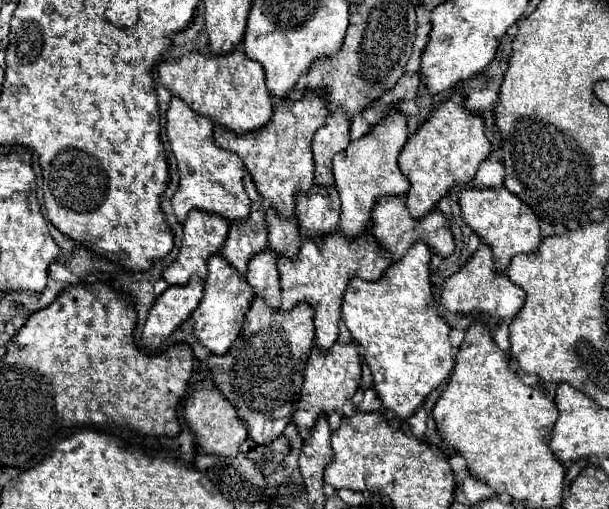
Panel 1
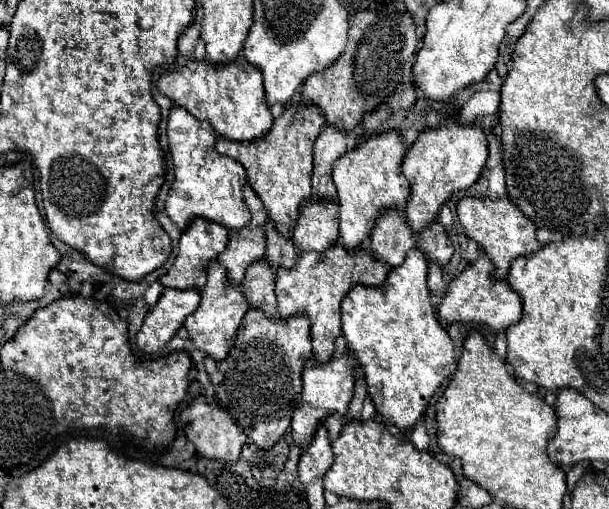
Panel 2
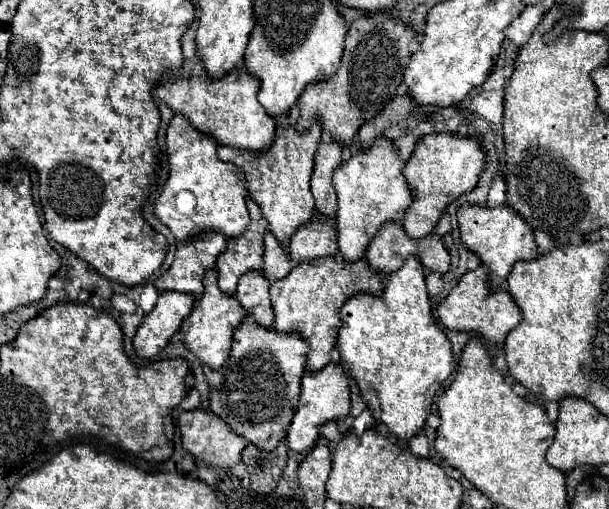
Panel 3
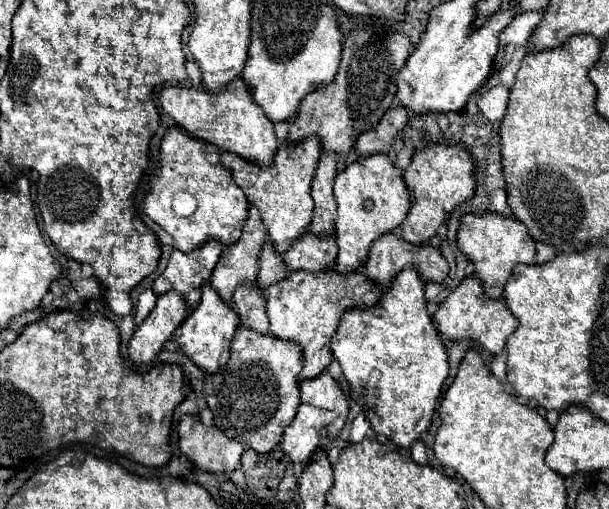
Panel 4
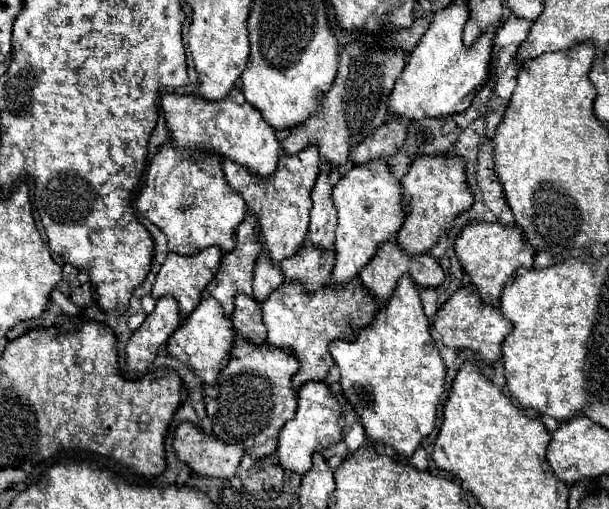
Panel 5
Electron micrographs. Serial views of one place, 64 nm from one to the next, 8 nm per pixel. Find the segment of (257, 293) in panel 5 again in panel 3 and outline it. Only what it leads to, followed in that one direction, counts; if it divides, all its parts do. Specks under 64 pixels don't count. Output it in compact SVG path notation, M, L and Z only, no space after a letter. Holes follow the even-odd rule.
M272 234L264 236L264 266L262 272L270 282L276 282L284 278L292 270L292 260L288 258L288 252L272 238Z

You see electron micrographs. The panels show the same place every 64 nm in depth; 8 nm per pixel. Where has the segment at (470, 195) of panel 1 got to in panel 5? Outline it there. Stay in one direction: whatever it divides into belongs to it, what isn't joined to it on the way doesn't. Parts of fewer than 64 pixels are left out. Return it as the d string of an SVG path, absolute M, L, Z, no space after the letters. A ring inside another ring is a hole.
M470 222L464 226L460 236L456 238L456 256L462 264L464 274L468 276L468 282L480 292L482 302L490 306L498 306L500 292L508 278L518 268L532 268L534 262L534 250L524 244L522 230L518 226L502 226L500 222Z

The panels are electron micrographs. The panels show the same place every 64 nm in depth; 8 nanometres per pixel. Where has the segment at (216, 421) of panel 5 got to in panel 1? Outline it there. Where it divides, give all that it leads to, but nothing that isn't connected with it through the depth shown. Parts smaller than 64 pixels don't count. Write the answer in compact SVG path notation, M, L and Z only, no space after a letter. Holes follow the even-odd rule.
M254 298L240 336L224 356L208 356L208 370L220 394L234 404L238 416L248 424L248 436L256 444L270 444L288 426L300 400L306 358L312 352L314 324L308 304L296 310L268 310L262 298Z

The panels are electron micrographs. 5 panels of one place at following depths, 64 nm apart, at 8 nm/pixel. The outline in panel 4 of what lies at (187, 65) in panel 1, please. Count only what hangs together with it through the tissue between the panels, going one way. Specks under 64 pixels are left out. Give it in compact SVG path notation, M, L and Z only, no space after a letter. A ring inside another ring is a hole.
M242 78L230 82L230 86L222 94L208 94L204 88L164 88L160 92L160 104L162 110L174 120L174 124L188 136L216 144L218 150L234 152L236 156L258 166L272 166L274 154L278 150L274 124L264 118L260 106L252 104L250 92L242 84Z

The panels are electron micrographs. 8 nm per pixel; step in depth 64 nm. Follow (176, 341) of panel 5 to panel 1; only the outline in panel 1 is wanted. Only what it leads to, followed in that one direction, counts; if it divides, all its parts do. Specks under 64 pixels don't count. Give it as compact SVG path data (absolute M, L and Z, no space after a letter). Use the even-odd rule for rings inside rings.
M214 254L208 260L208 278L204 282L204 296L198 308L192 312L192 322L194 322L192 334L212 354L216 356L226 354L242 328L242 320L252 304L252 298L254 298L252 288L248 286L248 282L244 282L244 276L236 274L236 270L232 270L232 266L228 266L228 262L220 258L220 254Z

